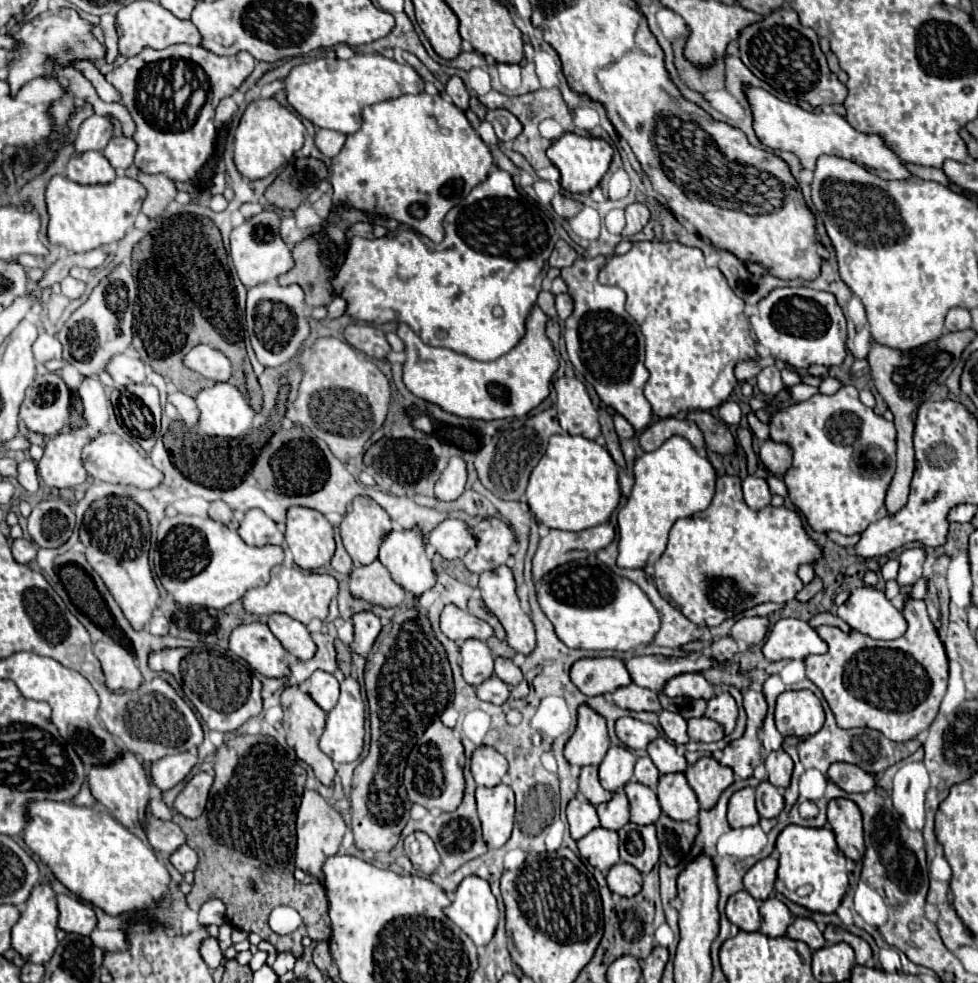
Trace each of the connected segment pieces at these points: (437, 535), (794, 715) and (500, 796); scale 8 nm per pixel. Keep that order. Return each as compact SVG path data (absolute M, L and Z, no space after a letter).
M450 517L430 531L428 543L432 543L444 559L462 559L466 551L476 547L476 535L472 535L468 523Z
M784 691L776 701L776 727L786 735L808 737L822 729L824 709L812 691Z
M504 783L496 787L478 787L476 801L486 845L502 847L514 825L514 791Z

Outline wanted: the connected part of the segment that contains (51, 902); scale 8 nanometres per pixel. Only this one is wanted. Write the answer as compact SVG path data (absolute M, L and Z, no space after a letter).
M40 883L32 889L28 901L26 901L26 907L18 919L18 923L12 927L12 947L26 959L26 961L32 961L32 963L46 963L56 945L58 945L58 939L56 939L56 929L58 929L58 903L56 903L56 893L52 891L50 885L46 883Z

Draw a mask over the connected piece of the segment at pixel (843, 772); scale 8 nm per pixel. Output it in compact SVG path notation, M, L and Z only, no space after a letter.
M832 763L828 769L828 779L846 793L866 793L876 785L874 775L868 775L868 771L852 767L850 763Z

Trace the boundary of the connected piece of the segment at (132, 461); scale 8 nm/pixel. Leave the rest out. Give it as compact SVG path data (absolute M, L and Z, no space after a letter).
M100 431L96 437L92 437L90 443L84 445L82 459L84 459L84 469L88 471L88 475L102 479L102 481L132 483L142 489L156 487L162 481L162 473L146 457L142 457L128 441L124 441L112 431Z

